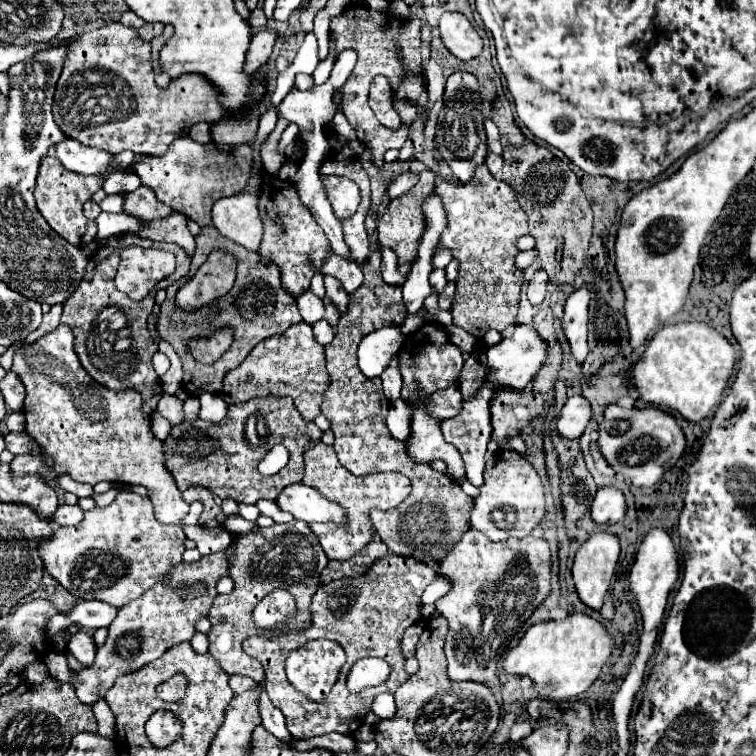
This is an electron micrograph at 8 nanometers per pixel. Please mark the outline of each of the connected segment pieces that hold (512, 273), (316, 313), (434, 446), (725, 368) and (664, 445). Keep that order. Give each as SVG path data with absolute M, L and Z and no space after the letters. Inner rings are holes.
M485 165L477 167L471 183L479 185L479 189L465 189L465 183L459 183L459 181L453 183L449 179L437 181L435 193L441 197L443 207L447 211L447 227L445 227L445 231L441 235L441 243L437 247L449 249L453 259L459 263L459 275L455 281L457 291L455 291L455 299L453 299L453 307L451 307L453 323L481 339L489 329L503 331L505 327L515 323L515 315L517 315L517 307L519 307L519 293L521 293L521 285L523 285L523 271L519 271L515 267L515 255L519 253L515 247L515 239L519 235L527 233L527 217L525 217L525 211L521 209L521 205L517 203L515 191L505 181L495 179Z
M303 291L295 301L299 305L299 313L301 313L303 321L315 323L315 321L323 319L323 313L325 313L323 301L319 297L315 297L311 291Z
M415 391L413 401L407 401L411 407L411 435L407 439L409 459L415 459L415 463L433 463L437 459L443 459L449 465L449 473L457 481L463 481L465 469L461 455L455 447L445 443L441 435L443 419L431 415L427 403L429 395L421 395L421 391Z
M677 323L655 333L633 367L633 385L643 401L665 407L685 421L699 423L723 401L735 361L733 345L707 323Z
M611 403L605 407L603 417L605 419L599 425L599 439L597 439L599 451L605 457L605 461L615 469L615 473L629 479L631 485L635 487L655 485L663 477L665 469L677 463L677 459L685 451L685 435L681 427L677 425L675 417L655 407L625 409L625 407ZM639 445L643 445L645 451L637 453Z

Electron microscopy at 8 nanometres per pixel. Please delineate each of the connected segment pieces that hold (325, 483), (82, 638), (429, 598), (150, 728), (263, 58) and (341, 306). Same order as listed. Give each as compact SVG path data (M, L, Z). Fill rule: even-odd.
M313 443L313 447L305 453L305 477L303 483L321 491L327 499L337 501L347 511L347 525L335 525L335 523L313 523L311 531L317 535L323 551L329 559L347 561L355 553L359 553L371 539L373 539L373 525L369 511L371 509L391 509L407 495L411 493L411 483L401 473L375 473L367 477L355 477L347 469L343 469L335 457L335 449L319 443Z
M77 631L77 633L71 637L67 649L73 653L73 657L75 657L79 663L83 663L83 665L87 665L87 667L93 663L95 653L97 653L97 645L95 645L95 641L93 641L93 635L83 633L83 631Z
M437 577L427 589L425 589L425 593L423 593L423 597L421 597L421 603L423 605L429 605L429 603L435 603L439 597L443 597L445 595L445 591L449 591L449 581L445 579L445 577Z
M157 711L145 725L147 737L157 747L167 747L171 741L177 741L183 725L171 711Z
M257 29L255 31L253 41L251 41L251 47L249 47L249 53L247 53L245 73L253 73L259 67L267 65L277 39L279 39L279 35L277 35L275 29Z
M329 275L325 277L325 295L339 309L339 313L345 315L345 309L349 305L349 295L347 295L347 291L341 287L341 283L335 277L329 277Z

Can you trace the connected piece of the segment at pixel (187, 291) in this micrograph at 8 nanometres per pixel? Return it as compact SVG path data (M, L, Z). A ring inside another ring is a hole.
M213 251L199 271L177 293L177 305L191 311L223 297L235 279L235 257L225 251Z

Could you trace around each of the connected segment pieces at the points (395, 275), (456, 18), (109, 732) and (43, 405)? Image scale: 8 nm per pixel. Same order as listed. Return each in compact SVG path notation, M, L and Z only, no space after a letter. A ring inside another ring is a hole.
M383 249L381 273L383 273L383 281L387 281L389 285L403 285L405 283L405 277L397 269L397 255L391 249Z
M443 13L439 19L439 33L443 45L461 61L479 57L483 39L463 13Z
M101 699L99 703L93 705L93 711L95 711L95 719L97 719L97 725L99 725L99 733L113 739L115 735L115 715L113 711L109 709L107 701Z
M59 323L55 331L45 333L37 341L23 343L15 349L11 369L27 391L23 407L25 431L55 459L55 465L47 467L39 457L17 455L11 463L13 477L39 473L43 479L59 479L59 475L69 473L75 481L89 485L99 481L143 485L149 491L157 521L181 525L202 556L229 547L231 535L224 529L183 525L189 505L179 495L171 473L163 465L163 443L153 437L151 421L141 413L141 395L131 389L111 391L93 381L79 363L73 349L73 331L65 327L65 323Z

